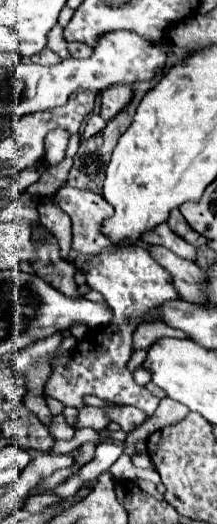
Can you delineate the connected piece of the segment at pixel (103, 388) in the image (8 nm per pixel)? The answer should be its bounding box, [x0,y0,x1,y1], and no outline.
[45,247,181,415]

